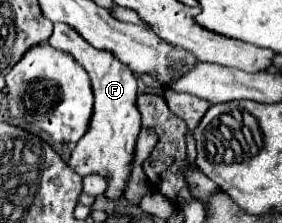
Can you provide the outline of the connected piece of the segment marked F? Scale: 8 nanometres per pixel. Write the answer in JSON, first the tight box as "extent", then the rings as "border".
{"extent":[48,22,140,198],"border":[[[56,22],[48,42],[54,48],[66,50],[74,56],[74,60],[88,72],[94,90],[94,112],[88,130],[72,150],[68,166],[74,168],[78,174],[92,174],[92,172],[102,174],[108,180],[106,196],[118,198],[122,196],[126,180],[130,176],[134,144],[140,132],[140,112],[136,108],[136,74],[126,64],[122,64],[114,54],[110,54],[108,50],[94,48],[74,28],[66,24]]]}

